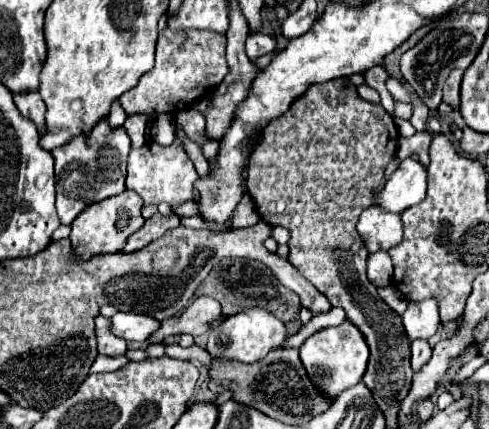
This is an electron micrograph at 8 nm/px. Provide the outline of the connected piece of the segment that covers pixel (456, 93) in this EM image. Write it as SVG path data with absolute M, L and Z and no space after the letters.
M454 69L450 71L446 83L444 83L444 103L450 103L454 109L458 109L460 105L460 79L462 79L464 71L462 69Z

